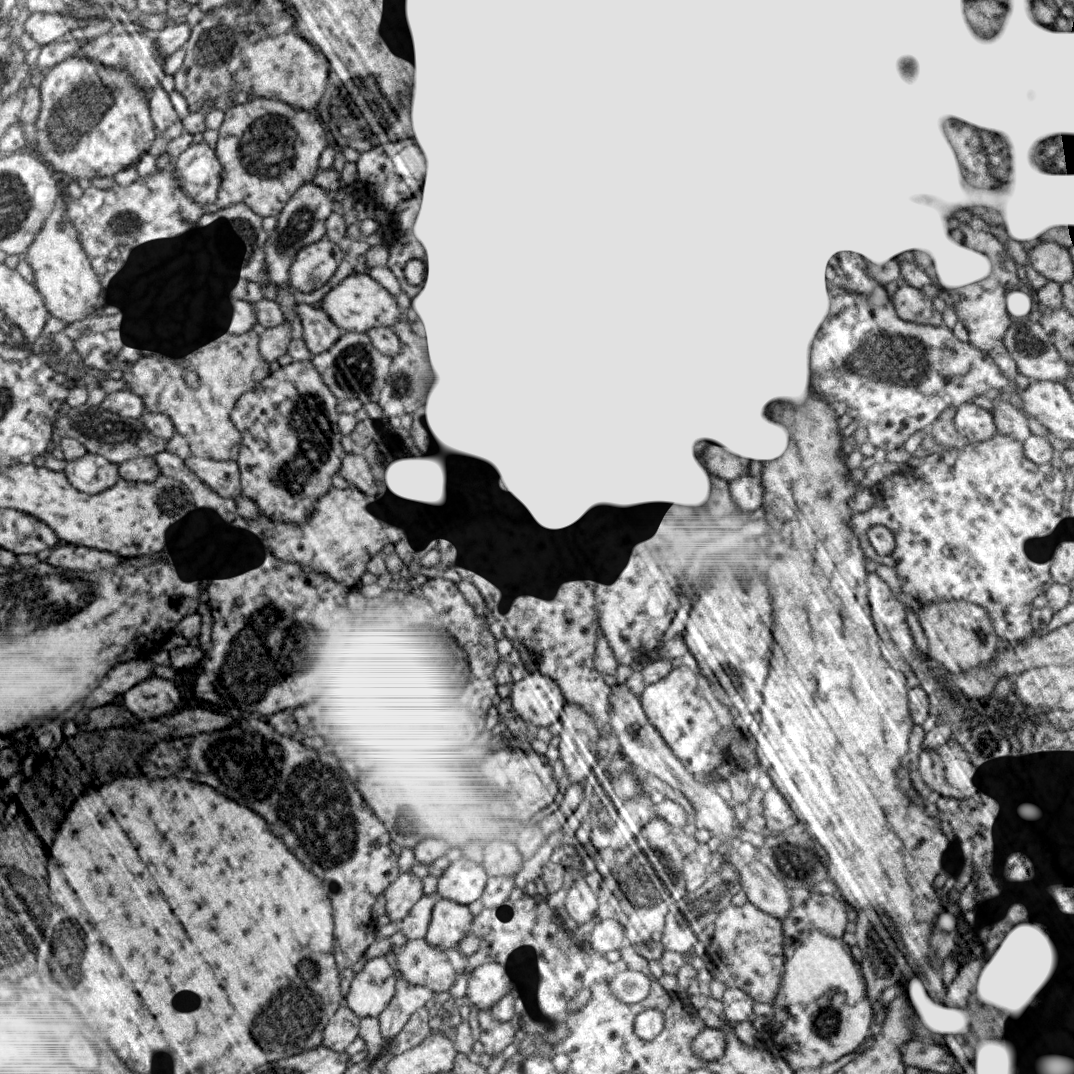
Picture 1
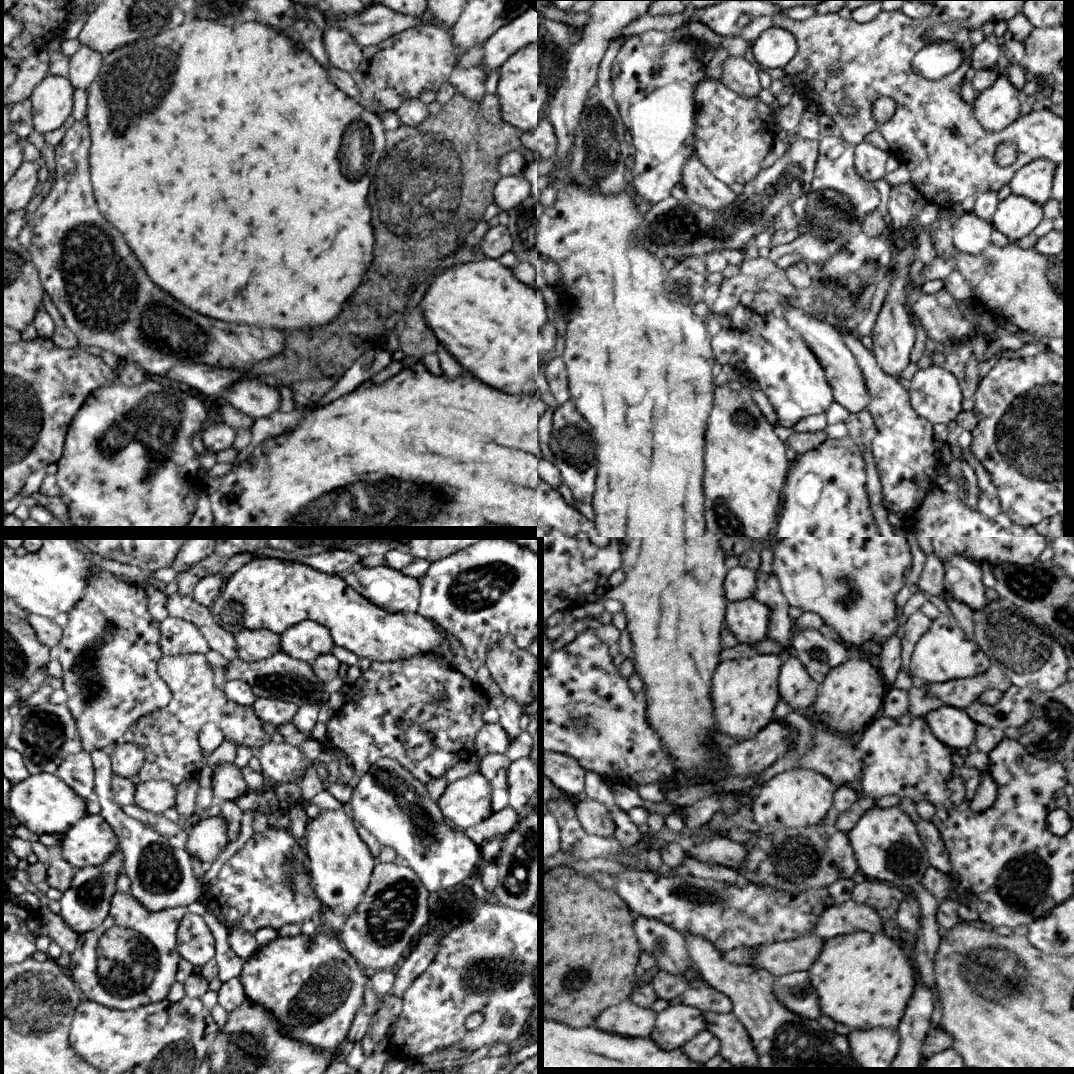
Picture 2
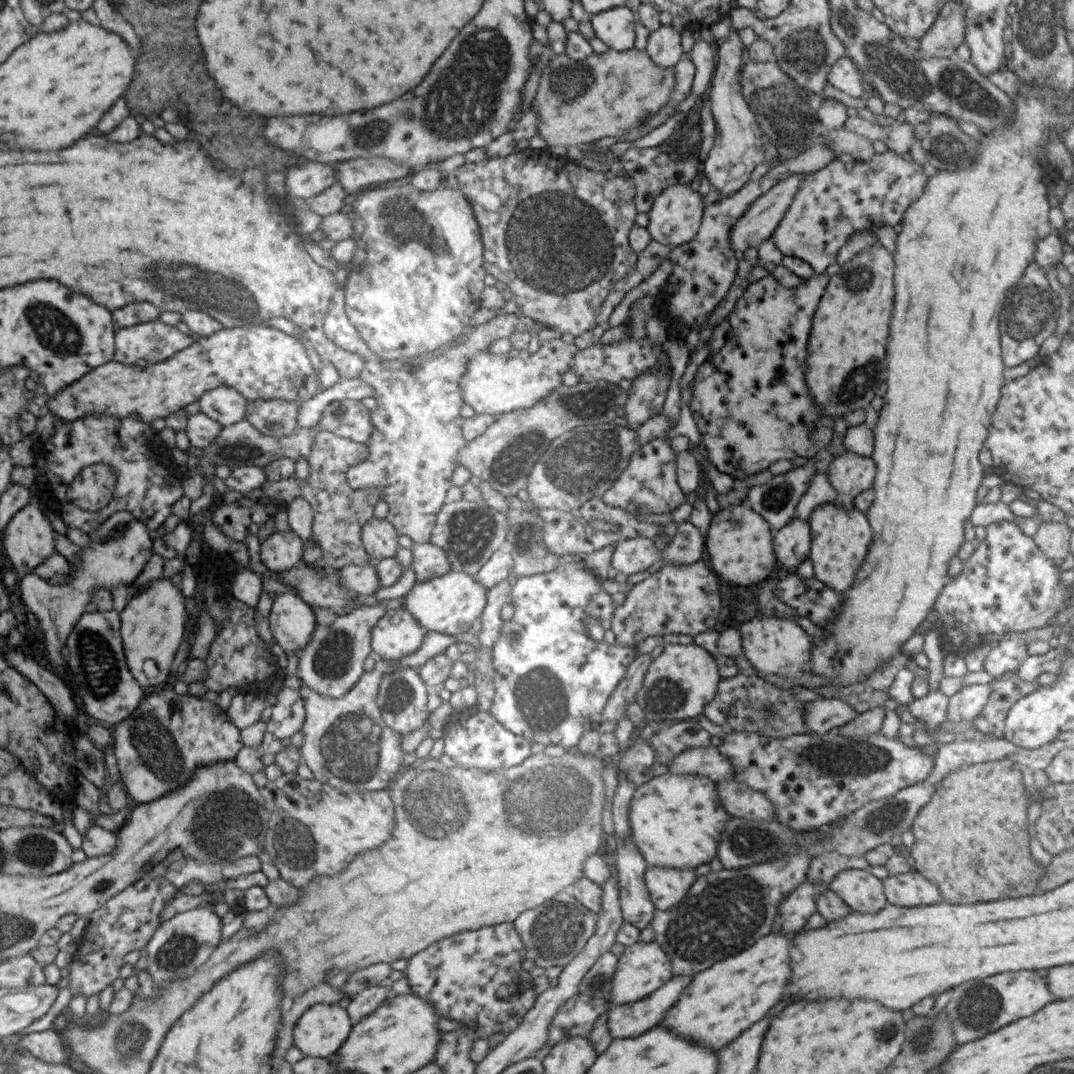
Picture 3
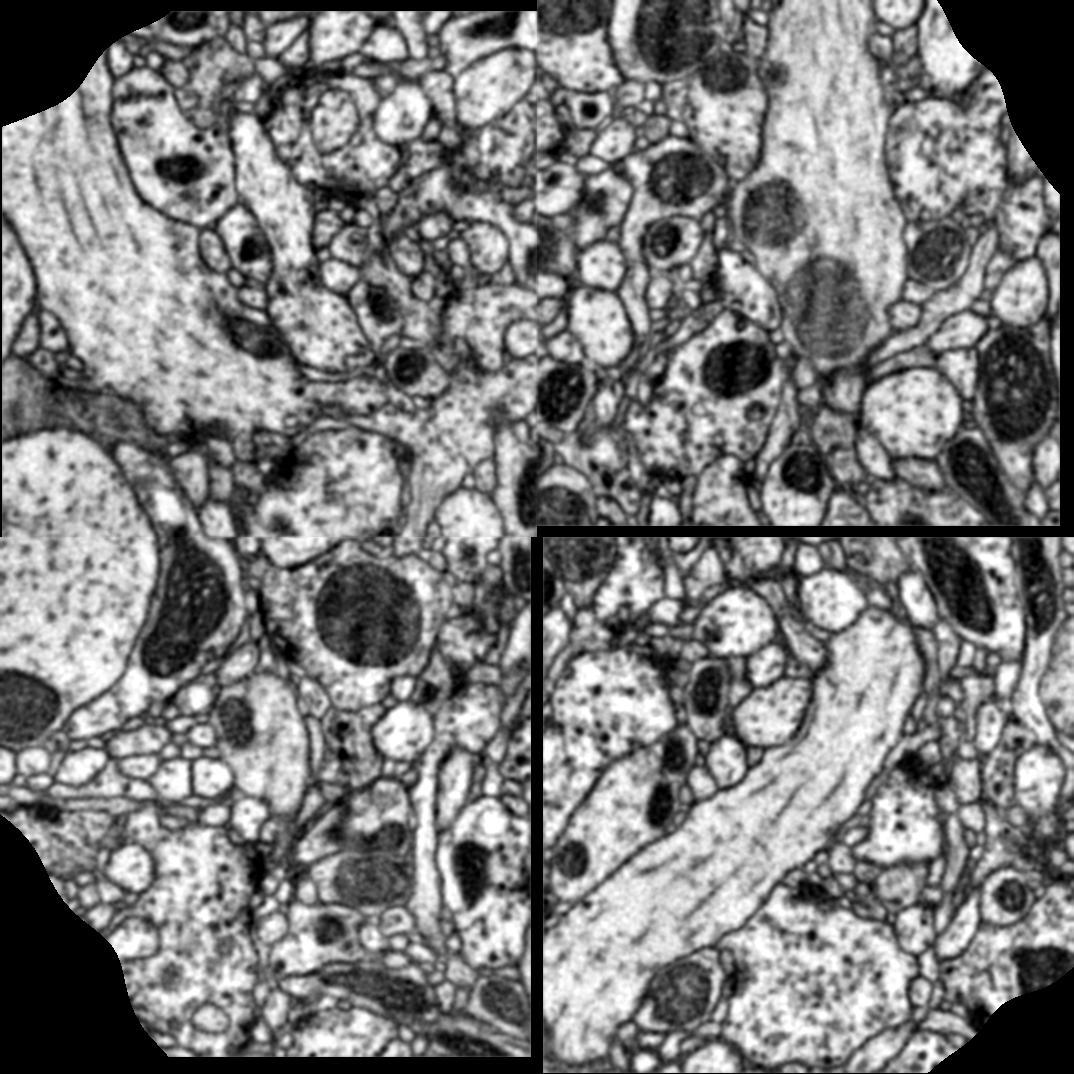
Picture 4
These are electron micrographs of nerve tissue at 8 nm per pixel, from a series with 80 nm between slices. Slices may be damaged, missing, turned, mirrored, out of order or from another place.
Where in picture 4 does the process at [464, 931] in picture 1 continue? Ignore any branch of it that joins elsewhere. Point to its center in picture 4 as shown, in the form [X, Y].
[173, 781]

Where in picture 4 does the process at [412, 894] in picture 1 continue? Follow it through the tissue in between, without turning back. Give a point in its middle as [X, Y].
[150, 739]

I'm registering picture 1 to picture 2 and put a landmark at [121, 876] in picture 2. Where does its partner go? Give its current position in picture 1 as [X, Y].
[274, 233]

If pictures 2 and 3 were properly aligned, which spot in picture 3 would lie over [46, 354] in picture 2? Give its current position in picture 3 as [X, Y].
[511, 169]

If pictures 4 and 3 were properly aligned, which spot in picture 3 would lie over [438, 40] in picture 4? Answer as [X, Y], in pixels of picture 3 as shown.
[80, 616]

